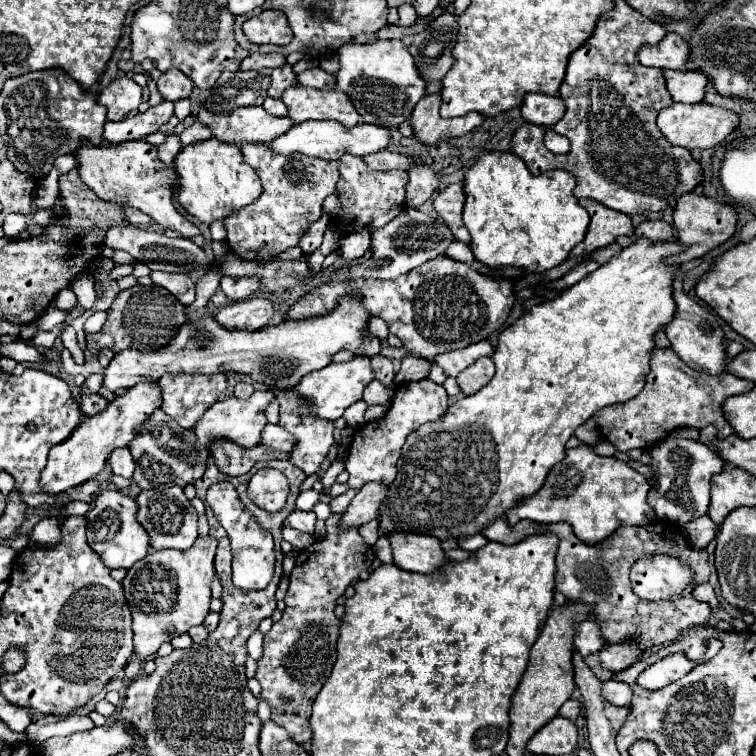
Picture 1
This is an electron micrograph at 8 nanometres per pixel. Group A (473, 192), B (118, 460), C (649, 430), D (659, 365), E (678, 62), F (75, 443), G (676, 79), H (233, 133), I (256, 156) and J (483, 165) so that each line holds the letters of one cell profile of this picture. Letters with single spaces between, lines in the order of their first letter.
A J
B
C D
E
F
G
H
I

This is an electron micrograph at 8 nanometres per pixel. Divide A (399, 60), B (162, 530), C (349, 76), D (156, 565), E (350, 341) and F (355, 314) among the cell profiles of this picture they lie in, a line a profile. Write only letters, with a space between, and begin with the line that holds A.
A C
B
D
E F

